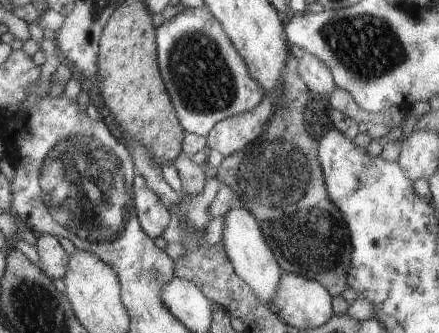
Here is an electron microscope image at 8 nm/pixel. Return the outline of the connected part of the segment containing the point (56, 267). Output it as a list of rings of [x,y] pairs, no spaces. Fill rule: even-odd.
[[[37,235],[36,249],[40,258],[40,269],[52,279],[64,277],[69,262],[69,253],[62,248],[53,235]]]

